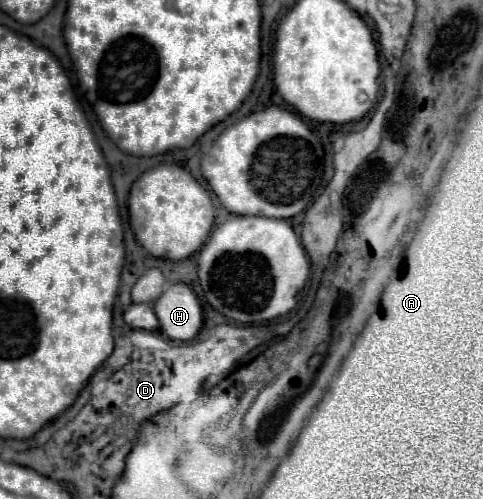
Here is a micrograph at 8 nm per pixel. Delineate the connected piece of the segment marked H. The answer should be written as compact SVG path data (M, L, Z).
M187 284L169 286L153 302L153 308L159 320L159 330L171 340L191 340L203 324L201 306Z

